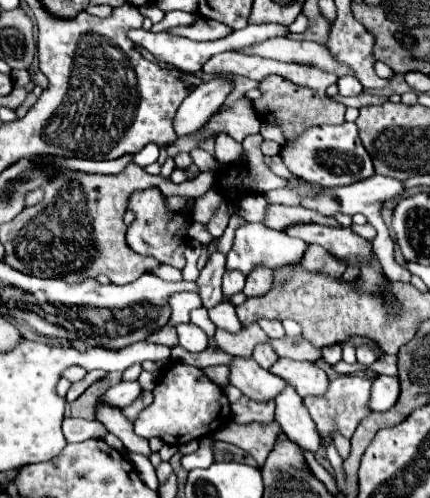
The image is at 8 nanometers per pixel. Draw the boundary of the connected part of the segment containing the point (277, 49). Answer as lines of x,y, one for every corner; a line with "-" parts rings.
271,37
267,41
237,49
247,55
259,55
259,57
269,57
269,59
279,59
279,61
297,61
297,63
313,63
321,67
323,71
337,71
337,75
353,75
353,71
345,71
341,63
325,51
323,45
313,43
313,41
291,41
287,37

